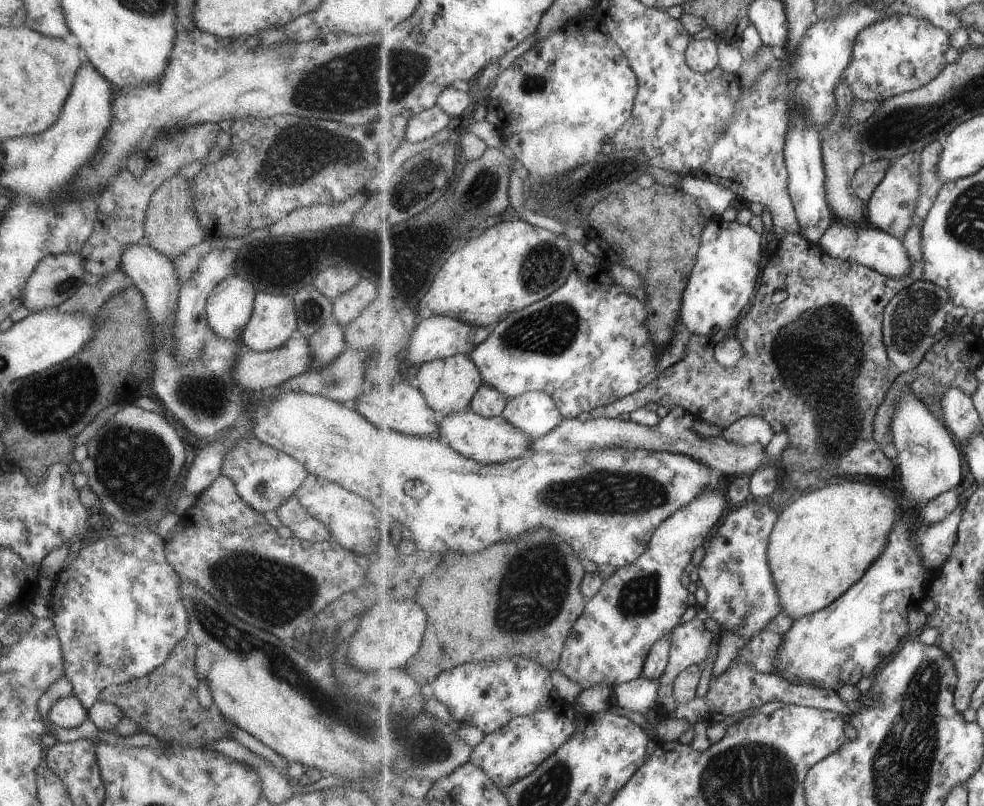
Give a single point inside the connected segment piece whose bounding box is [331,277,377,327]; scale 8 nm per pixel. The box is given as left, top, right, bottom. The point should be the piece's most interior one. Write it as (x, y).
(345, 307)

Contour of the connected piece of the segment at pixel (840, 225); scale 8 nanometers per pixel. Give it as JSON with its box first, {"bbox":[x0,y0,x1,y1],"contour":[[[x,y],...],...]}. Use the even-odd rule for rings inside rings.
{"bbox":[820,218,912,278],"contour":[[[837,218],[823,236],[820,242],[821,248],[833,257],[857,262],[857,264],[875,270],[884,276],[891,276],[892,278],[909,276],[909,270],[912,268],[912,257],[909,256],[908,249],[905,248],[901,239],[870,224],[865,228],[860,228],[859,225],[861,224],[852,224]]]}

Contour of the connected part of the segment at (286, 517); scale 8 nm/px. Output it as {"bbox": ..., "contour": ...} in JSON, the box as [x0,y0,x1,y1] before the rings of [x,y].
{"bbox":[276,497,329,542],"contour":[[[290,497],[276,509],[277,518],[282,526],[288,528],[293,538],[309,542],[328,541],[329,532],[321,522],[313,519]]]}

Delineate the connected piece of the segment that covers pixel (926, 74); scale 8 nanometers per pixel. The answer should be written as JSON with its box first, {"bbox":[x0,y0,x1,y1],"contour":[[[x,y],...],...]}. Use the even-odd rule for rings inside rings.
{"bbox":[843,16,951,102],"contour":[[[891,16],[865,28],[853,46],[853,61],[843,77],[856,100],[882,102],[912,92],[937,79],[948,67],[945,52],[951,49],[951,33],[915,16]]]}

